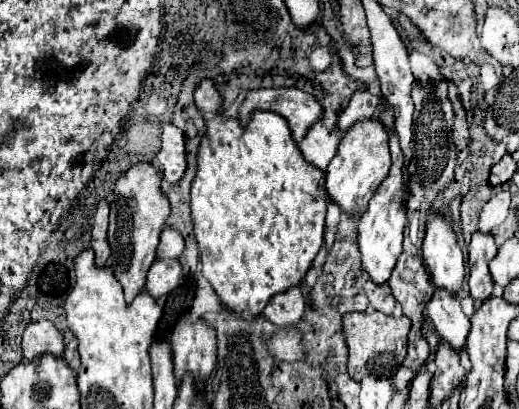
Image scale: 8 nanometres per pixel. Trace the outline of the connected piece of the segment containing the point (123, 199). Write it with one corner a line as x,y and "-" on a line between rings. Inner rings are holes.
149,162
133,164
113,188
115,200
111,200
109,214
109,244
111,258
109,264
115,278
125,290
125,300
131,302
145,286
145,274
155,262
155,248
159,244
159,234
165,220
169,218
169,200
161,192
161,172

